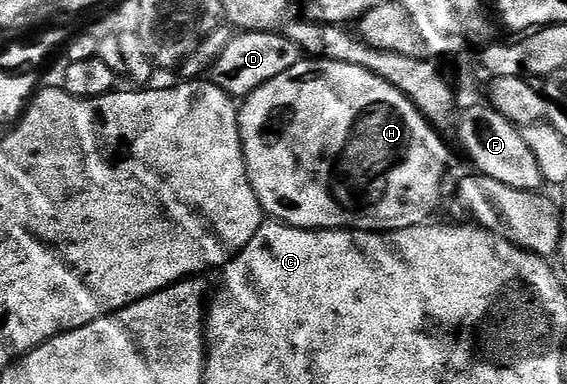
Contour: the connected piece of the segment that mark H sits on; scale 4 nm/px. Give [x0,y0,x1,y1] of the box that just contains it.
[238,58,450,230]

